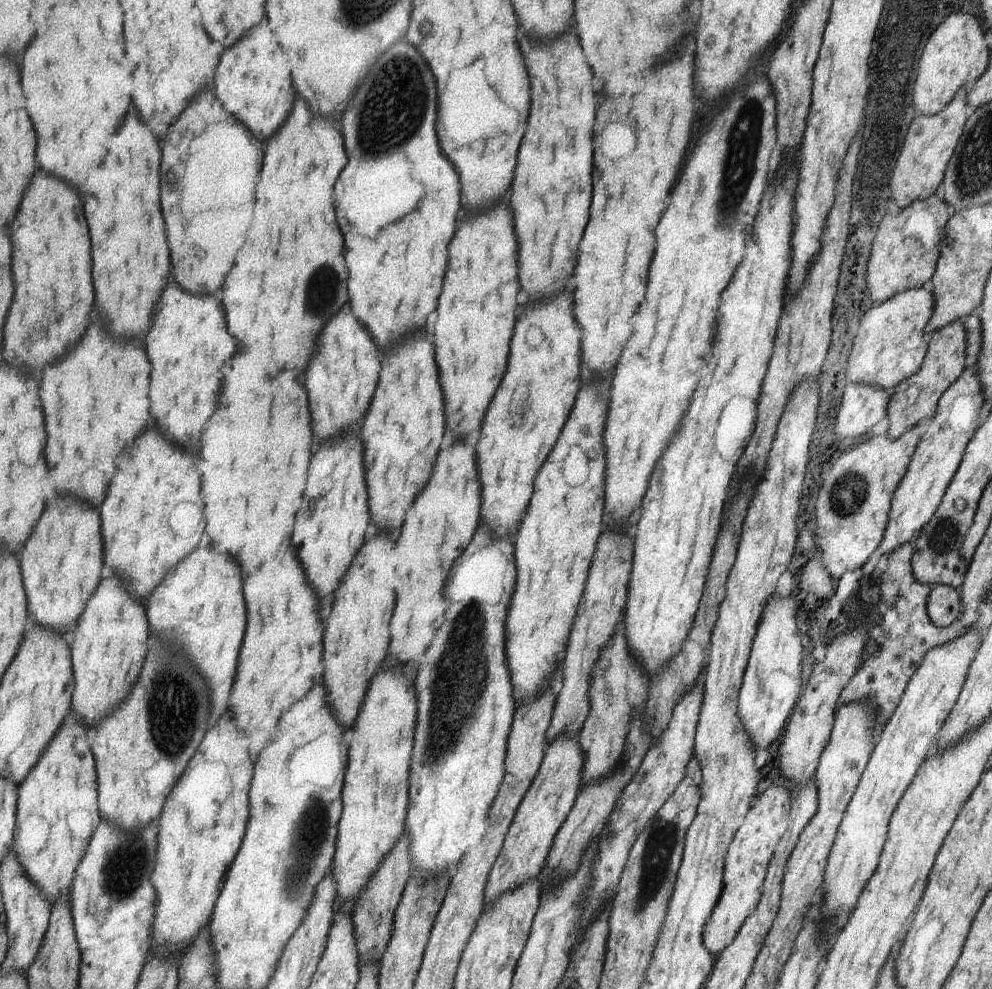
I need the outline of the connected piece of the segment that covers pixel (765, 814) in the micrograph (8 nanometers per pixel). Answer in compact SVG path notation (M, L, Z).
M770 786L763 793L752 796L748 814L728 846L729 862L725 862L725 896L721 896L721 906L717 906L717 910L712 910L701 932L701 942L713 957L719 957L719 954L732 944L740 926L755 910L769 859L777 841L788 826L789 809L789 791L781 786Z

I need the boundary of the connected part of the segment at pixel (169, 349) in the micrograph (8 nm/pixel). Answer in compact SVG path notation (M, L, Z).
M211 294L161 296L153 328L147 336L149 358L153 358L153 416L169 438L199 450L205 424L217 412L221 368L237 352L237 342L227 330L227 316L219 298Z

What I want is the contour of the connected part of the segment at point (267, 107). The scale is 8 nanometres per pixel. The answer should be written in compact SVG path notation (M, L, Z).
M267 18L235 42L235 46L221 50L221 66L217 66L217 80L213 84L225 108L245 122L261 140L273 136L285 124L295 102L291 64L281 44L269 38L265 30L273 30Z

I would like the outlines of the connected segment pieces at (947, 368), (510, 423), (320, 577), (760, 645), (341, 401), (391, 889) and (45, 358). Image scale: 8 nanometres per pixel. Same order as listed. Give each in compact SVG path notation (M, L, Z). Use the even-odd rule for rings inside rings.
M959 320L929 334L925 356L919 370L913 376L898 382L897 386L893 387L893 393L887 402L885 416L888 420L888 428L885 436L889 440L897 440L906 430L915 427L917 422L933 416L937 401L943 391L959 378L967 366L968 359L965 350L965 328L961 326Z
M563 290L563 292L559 292L559 294L555 294L555 296L551 296L551 298L543 298L543 300L539 300L539 302L529 302L527 306L525 306L525 312L519 316L519 320L517 320L517 330L515 330L515 336L513 336L513 346L511 346L511 358L509 358L509 370L507 370L507 374L505 374L505 378L503 378L503 382L501 382L501 386L499 386L499 390L497 390L497 394L495 394L495 398L489 404L489 410L487 410L487 414L485 414L485 420L483 421L483 426L479 430L479 446L477 447L477 470L479 470L479 482L481 483L481 498L483 502L481 502L481 518L482 523L487 524L489 528L491 528L491 534L493 536L497 536L499 538L499 534L503 536L503 538L515 538L517 534L519 534L519 528L521 528L521 524L523 524L523 518L525 518L525 514L527 514L527 510L529 510L529 502L531 502L531 498L533 498L533 493L535 492L535 478L537 478L537 474L539 474L539 470L543 468L545 461L548 460L549 454L553 452L553 448L557 444L557 440L561 436L561 431L563 430L563 426L565 426L565 422L567 422L567 418L569 418L569 414L571 414L571 410L573 410L573 404L575 404L575 400L577 400L577 392L581 390L581 328L579 328L579 324L577 324L577 320L575 320L575 316L573 316L573 304L575 300L573 300L573 292L569 292L569 290ZM523 404L531 404L531 408L527 410L527 412L521 412L521 406Z
M357 430L323 442L309 468L309 490L305 490L305 502L301 514L297 514L293 542L297 542L301 564L305 562L305 570L313 578L313 590L317 586L317 594L333 596L331 601L335 600L335 590L339 590L345 572L368 541L365 534L371 526L371 510L365 474L365 448Z
M772 593L765 600L755 628L743 684L740 686L737 714L740 716L745 734L749 736L749 740L757 750L765 750L777 738L802 691L798 681L801 644L793 620L795 612L793 595L790 593L783 597Z
M341 310L325 326L321 332L321 342L305 372L305 386L309 386L313 402L313 428L321 440L329 440L343 430L355 428L357 422L365 416L379 384L379 372L383 370L382 359L379 346L351 310Z
M405 831L400 841L397 842L397 846L391 850L391 854L385 857L385 862L381 864L377 874L373 874L373 878L369 880L367 888L361 892L361 898L355 902L355 908L353 908L353 926L355 926L357 952L359 952L359 971L367 960L381 962L389 942L391 942L396 912L401 897L412 875L411 842L409 842L409 834Z
M37 172L33 178L11 230L17 298L13 300L5 326L5 352L7 362L37 370L49 366L55 358L65 356L87 330L91 316L97 316L91 274L91 232L85 220L83 200L75 188L47 172ZM45 316L51 318L45 338L33 342L31 328Z

